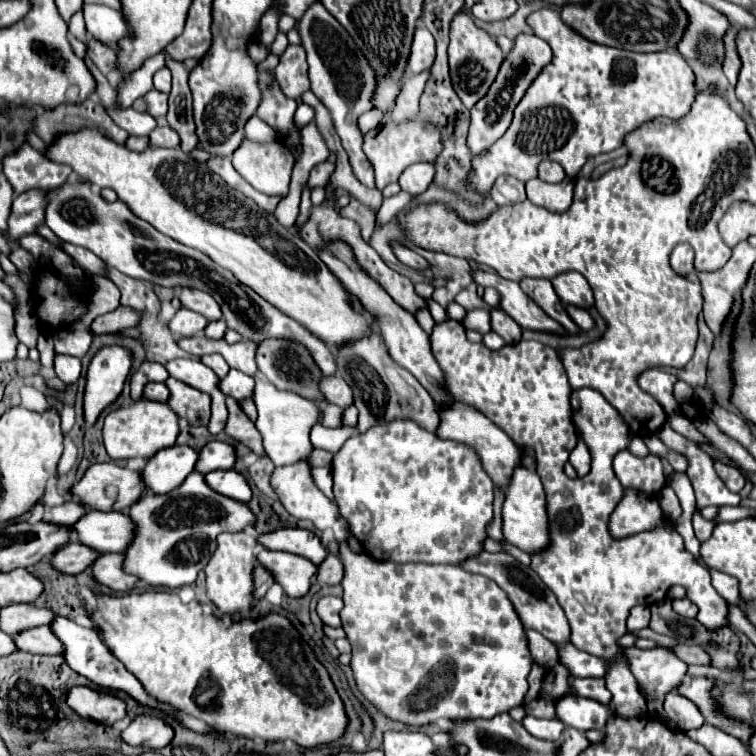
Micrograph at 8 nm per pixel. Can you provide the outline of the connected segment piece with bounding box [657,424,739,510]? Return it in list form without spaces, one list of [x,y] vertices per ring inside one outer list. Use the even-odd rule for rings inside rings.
[[[665,424],[657,436],[667,448],[673,448],[675,452],[683,454],[689,460],[687,476],[693,486],[699,510],[705,506],[725,506],[725,504],[737,506],[739,504],[739,494],[729,492],[729,488],[725,488],[723,480],[713,470],[713,458],[707,452],[703,452],[697,446],[697,442],[677,434],[669,424]]]

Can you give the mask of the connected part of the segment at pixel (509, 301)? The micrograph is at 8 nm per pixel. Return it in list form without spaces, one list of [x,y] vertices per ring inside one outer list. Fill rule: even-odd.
[[[475,270],[473,274],[473,282],[481,284],[481,286],[491,286],[499,292],[501,302],[499,306],[523,328],[531,328],[531,330],[547,330],[547,332],[565,332],[561,324],[557,324],[557,320],[553,320],[551,316],[547,316],[529,296],[525,296],[525,292],[521,292],[517,282],[505,280],[501,278],[497,272],[483,272],[483,270]]]

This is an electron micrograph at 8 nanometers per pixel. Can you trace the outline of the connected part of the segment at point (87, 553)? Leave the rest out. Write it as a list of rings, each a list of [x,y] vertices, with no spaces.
[[[69,542],[65,544],[65,548],[61,548],[61,552],[55,552],[49,560],[49,564],[59,570],[61,574],[79,574],[83,572],[87,566],[91,566],[95,562],[99,554],[79,542]]]

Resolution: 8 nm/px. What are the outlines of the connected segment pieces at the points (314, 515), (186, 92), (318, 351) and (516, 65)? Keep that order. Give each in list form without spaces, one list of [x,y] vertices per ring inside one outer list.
[[[315,448],[311,454],[309,454],[309,460],[299,460],[297,464],[289,464],[285,468],[275,468],[273,470],[273,476],[271,476],[271,488],[275,490],[279,502],[283,504],[283,508],[297,520],[311,520],[315,524],[317,530],[327,530],[327,528],[333,528],[335,532],[335,540],[341,544],[349,544],[349,538],[353,536],[351,528],[349,528],[349,522],[341,516],[339,508],[337,508],[337,502],[335,500],[329,500],[323,496],[323,492],[317,488],[317,484],[313,484],[313,476],[309,472],[309,464],[317,464],[317,466],[325,466],[325,464],[331,464],[333,460],[333,454],[327,452],[327,450],[319,450]]]
[[[167,58],[167,66],[173,74],[167,122],[181,136],[181,150],[191,152],[193,148],[197,148],[197,136],[195,136],[195,124],[191,112],[191,90],[187,86],[189,70],[181,62],[175,62],[171,58]]]
[[[63,184],[63,188],[55,188],[47,192],[47,208],[45,208],[45,224],[65,242],[83,246],[99,256],[109,268],[115,268],[127,276],[137,280],[153,282],[167,288],[191,286],[211,294],[221,306],[223,318],[227,326],[239,332],[243,338],[261,342],[269,338],[277,340],[293,340],[297,344],[305,344],[315,364],[321,368],[325,376],[335,372],[335,362],[329,346],[323,340],[317,340],[307,328],[301,328],[297,320],[285,316],[279,308],[273,308],[265,298],[257,296],[249,286],[239,284],[239,280],[219,264],[215,264],[203,252],[189,248],[159,230],[155,230],[145,220],[137,218],[129,206],[121,200],[107,202],[91,184]]]
[[[519,34],[515,40],[515,46],[509,54],[505,54],[505,60],[499,68],[499,74],[495,82],[491,84],[489,92],[471,108],[471,126],[469,126],[469,150],[473,154],[481,154],[487,150],[511,124],[513,110],[519,104],[519,100],[525,96],[527,88],[533,84],[533,80],[539,76],[539,72],[549,64],[551,60],[551,48],[545,40],[541,40],[535,34]]]

